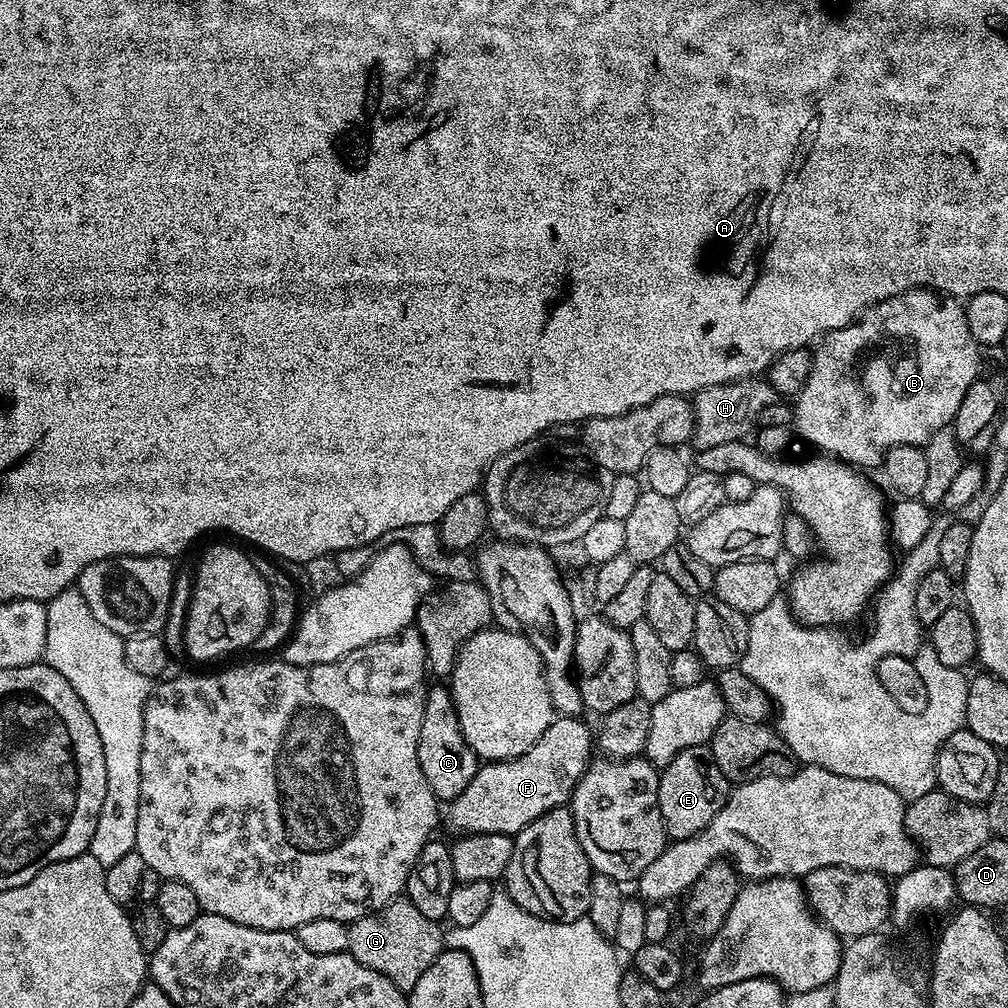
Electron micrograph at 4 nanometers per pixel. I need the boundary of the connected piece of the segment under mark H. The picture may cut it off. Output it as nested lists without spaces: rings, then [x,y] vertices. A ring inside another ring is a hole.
[[[761,377],[738,379],[722,386],[707,387],[695,393],[693,412],[695,429],[692,432],[691,445],[695,451],[708,450],[722,446],[725,442],[745,439],[759,423],[762,410],[779,401],[779,396],[767,380]]]

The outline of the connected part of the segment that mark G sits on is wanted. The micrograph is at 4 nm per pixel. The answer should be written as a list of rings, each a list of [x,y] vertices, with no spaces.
[[[397,898],[384,908],[377,908],[348,924],[347,953],[362,962],[362,966],[370,966],[370,970],[378,970],[378,974],[390,978],[394,986],[407,994],[411,992],[414,982],[418,982],[418,978],[426,974],[430,962],[434,962],[434,958],[445,951],[445,929],[440,927],[437,921],[421,914],[414,902],[407,898]]]

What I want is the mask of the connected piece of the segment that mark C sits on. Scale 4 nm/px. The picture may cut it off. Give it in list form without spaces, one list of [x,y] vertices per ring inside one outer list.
[[[429,687],[424,697],[422,730],[418,738],[418,766],[422,766],[422,774],[426,774],[426,782],[430,782],[430,790],[434,790],[436,799],[440,802],[458,798],[458,794],[462,794],[466,786],[470,786],[476,773],[478,757],[474,750],[470,750],[458,726],[458,714],[452,702],[451,691],[447,687]]]

